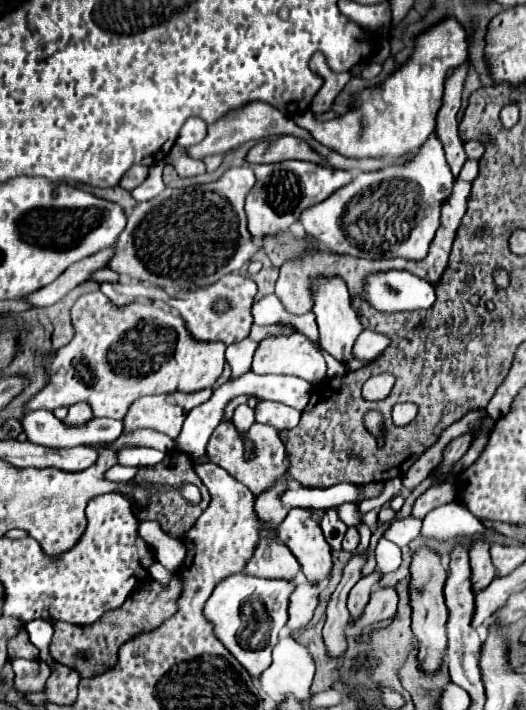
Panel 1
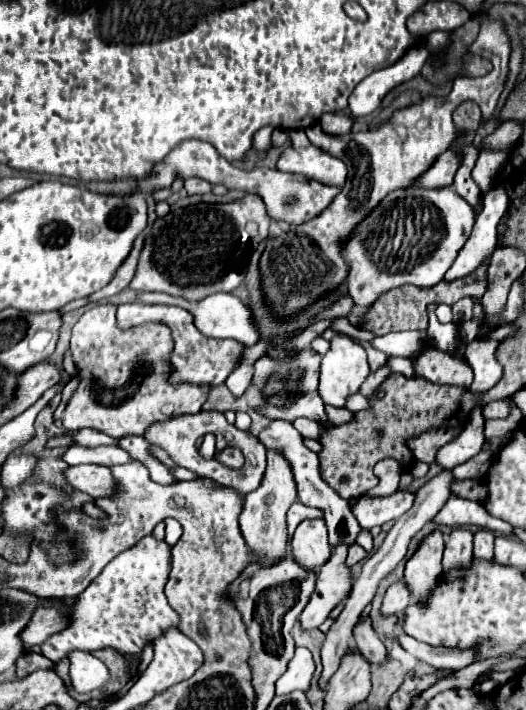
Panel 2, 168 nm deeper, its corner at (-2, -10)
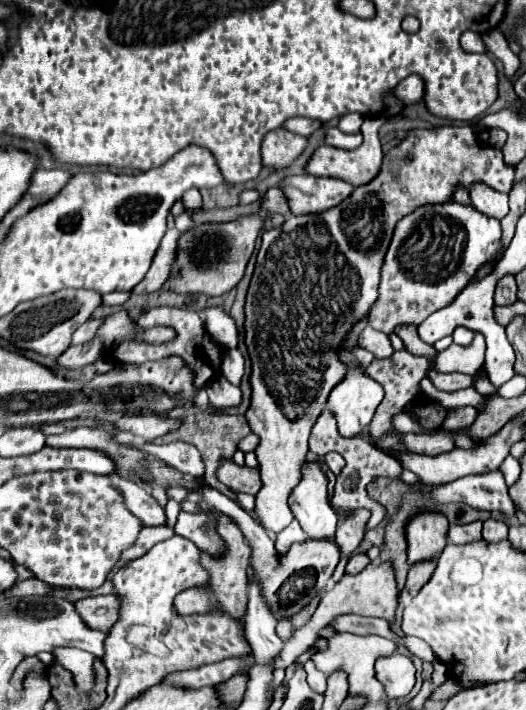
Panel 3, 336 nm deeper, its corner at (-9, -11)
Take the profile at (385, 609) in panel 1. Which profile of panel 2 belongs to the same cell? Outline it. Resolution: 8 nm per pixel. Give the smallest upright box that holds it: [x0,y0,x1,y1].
[382,581,410,613]

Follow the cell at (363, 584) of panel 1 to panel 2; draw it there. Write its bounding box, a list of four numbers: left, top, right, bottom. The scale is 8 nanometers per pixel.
[354,617,388,665]

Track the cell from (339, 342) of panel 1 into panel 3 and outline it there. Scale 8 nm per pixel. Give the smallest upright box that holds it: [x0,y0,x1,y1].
[327,366,383,436]

